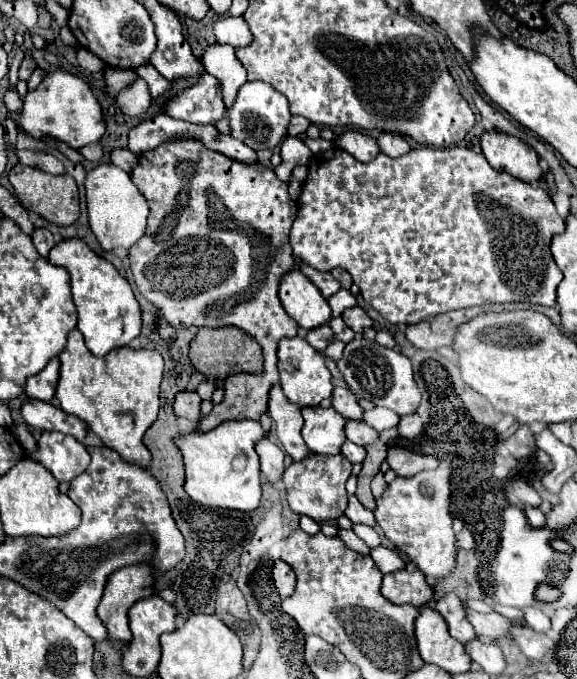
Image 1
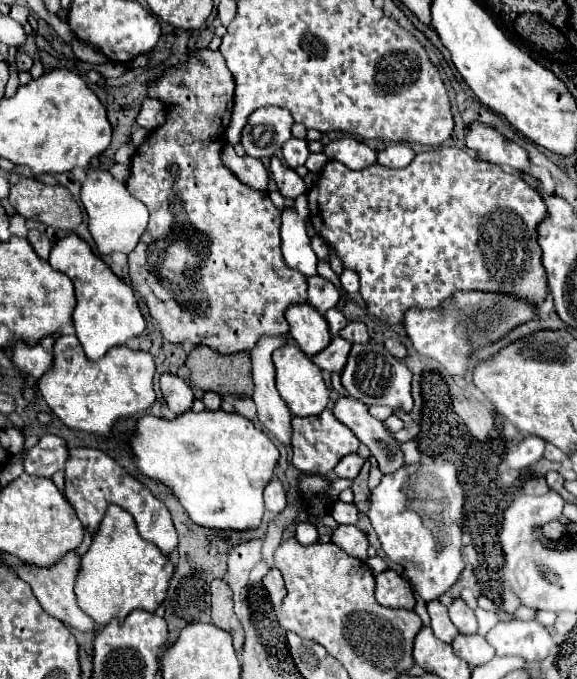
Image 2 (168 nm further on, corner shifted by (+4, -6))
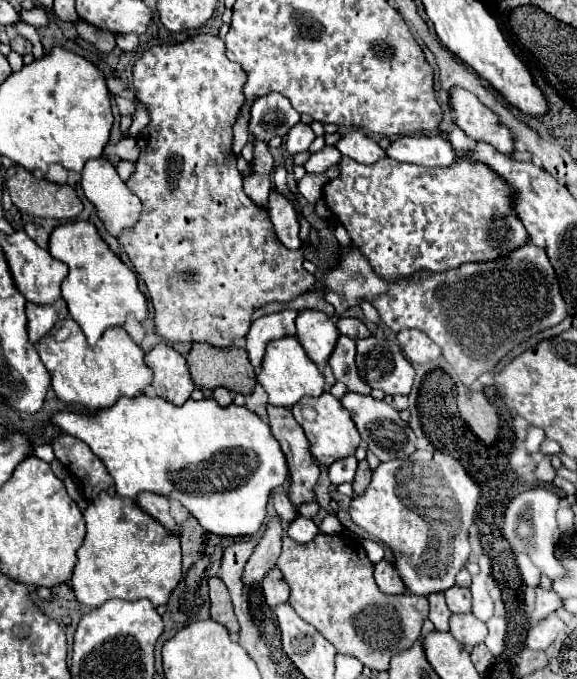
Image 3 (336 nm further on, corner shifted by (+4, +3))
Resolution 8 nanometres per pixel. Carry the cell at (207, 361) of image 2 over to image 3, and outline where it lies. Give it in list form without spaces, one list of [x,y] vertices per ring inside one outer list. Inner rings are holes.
[[[193,343],[191,351],[187,355],[187,363],[189,363],[189,369],[191,369],[193,383],[201,391],[213,391],[217,387],[225,387],[233,393],[249,395],[249,393],[253,393],[253,389],[257,385],[255,369],[251,367],[251,363],[247,359],[247,351],[243,351],[243,349],[235,349],[235,347],[217,349],[217,347],[211,347],[207,343]]]

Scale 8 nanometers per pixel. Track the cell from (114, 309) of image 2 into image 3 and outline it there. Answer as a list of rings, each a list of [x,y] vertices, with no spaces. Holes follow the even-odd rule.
[[[69,221],[55,227],[49,237],[49,253],[69,267],[69,275],[61,285],[63,299],[67,301],[69,315],[83,329],[89,345],[95,345],[105,329],[123,325],[127,317],[135,317],[137,321],[147,319],[147,299],[139,291],[135,273],[109,249],[93,223]]]

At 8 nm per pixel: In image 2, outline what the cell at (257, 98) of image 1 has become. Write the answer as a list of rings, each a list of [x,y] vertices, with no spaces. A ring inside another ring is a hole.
[[[257,108],[243,126],[241,144],[253,158],[271,158],[291,138],[293,118],[285,108]]]

